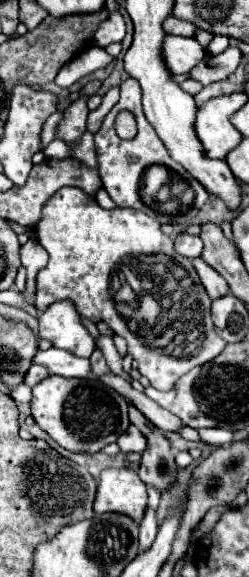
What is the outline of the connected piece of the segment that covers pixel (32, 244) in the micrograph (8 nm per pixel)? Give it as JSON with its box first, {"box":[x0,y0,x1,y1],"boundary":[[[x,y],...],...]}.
{"box":[21,240,47,296],"boundary":[[[29,240],[27,244],[21,246],[21,264],[27,270],[27,296],[35,296],[35,276],[37,272],[47,264],[47,252],[41,248],[39,242]]]}

